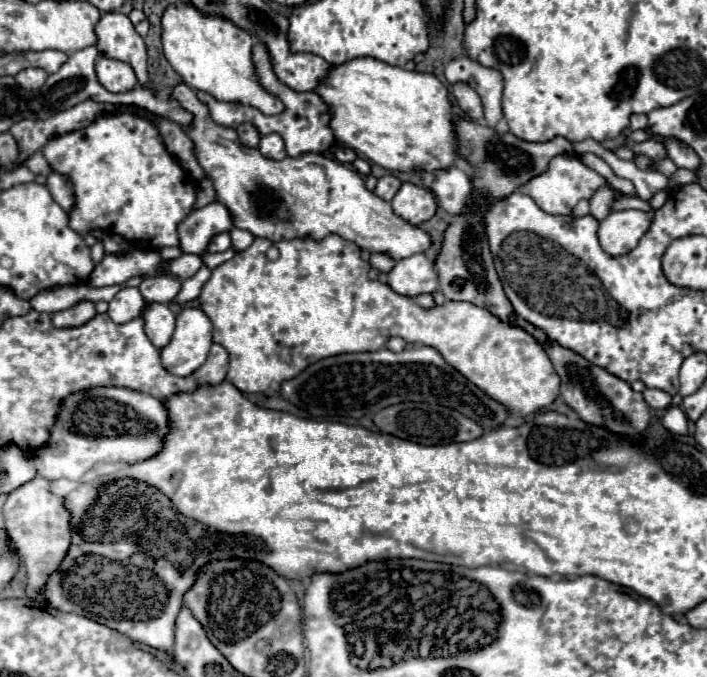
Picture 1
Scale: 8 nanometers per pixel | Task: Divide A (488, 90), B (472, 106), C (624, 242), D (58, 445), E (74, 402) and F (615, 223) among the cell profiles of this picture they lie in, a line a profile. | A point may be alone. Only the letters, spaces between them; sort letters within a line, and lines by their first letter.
A
B
C F
D E

